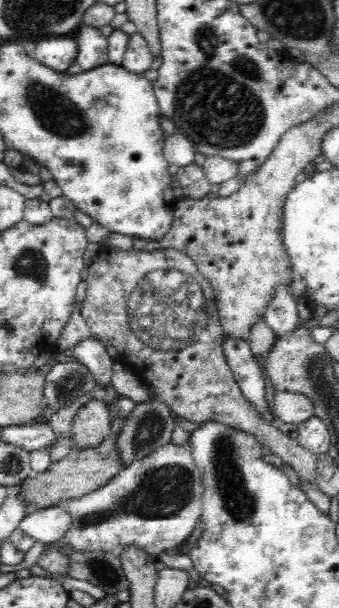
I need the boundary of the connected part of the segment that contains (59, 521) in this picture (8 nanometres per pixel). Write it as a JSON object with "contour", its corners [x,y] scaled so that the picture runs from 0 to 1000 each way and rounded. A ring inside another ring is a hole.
{"contour":[[[174,832],[106,837],[97,845],[71,849],[56,868],[103,890],[130,895],[165,893],[195,885],[195,873],[212,865],[209,845]]]}

